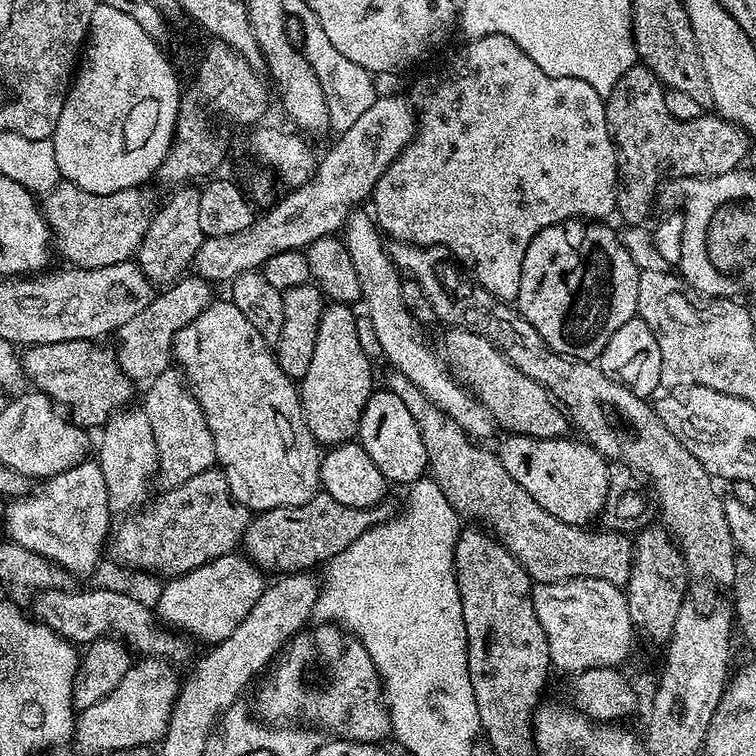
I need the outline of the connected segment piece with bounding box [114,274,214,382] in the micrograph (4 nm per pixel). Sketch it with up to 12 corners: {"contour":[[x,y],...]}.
{"contour":[[188,274],[115,333],[121,370],[151,382],[169,371],[178,330],[213,303]]}

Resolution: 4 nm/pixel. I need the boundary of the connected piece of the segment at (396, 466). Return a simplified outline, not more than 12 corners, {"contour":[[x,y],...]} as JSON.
{"contour":[[373,391],[358,443],[385,481],[411,486],[428,472],[406,402]]}

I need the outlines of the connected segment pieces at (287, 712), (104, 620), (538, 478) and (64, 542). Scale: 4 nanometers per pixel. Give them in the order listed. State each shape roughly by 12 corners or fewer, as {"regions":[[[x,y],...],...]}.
{"regions":[[[297,633],[260,688],[268,722],[375,744],[390,732],[362,642]],[[96,588],[37,591],[31,615],[73,646],[116,637],[170,658],[153,609]],[[508,434],[510,478],[562,522],[599,517],[609,461],[580,438]],[[85,458],[9,503],[7,539],[90,575],[110,536]]]}

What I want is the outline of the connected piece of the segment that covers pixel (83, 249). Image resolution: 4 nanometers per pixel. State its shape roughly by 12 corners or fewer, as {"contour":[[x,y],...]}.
{"contour":[[143,187],[43,197],[54,248],[77,268],[132,260],[154,215]]}

